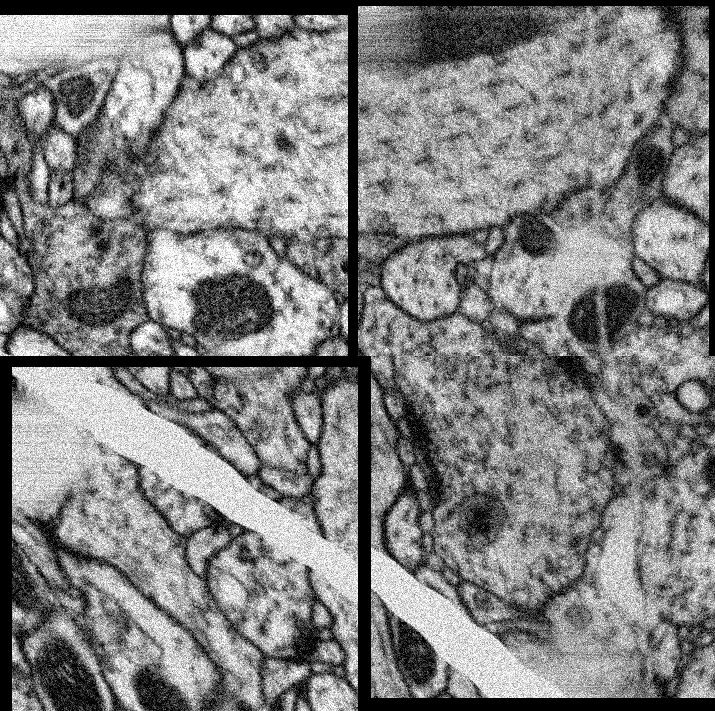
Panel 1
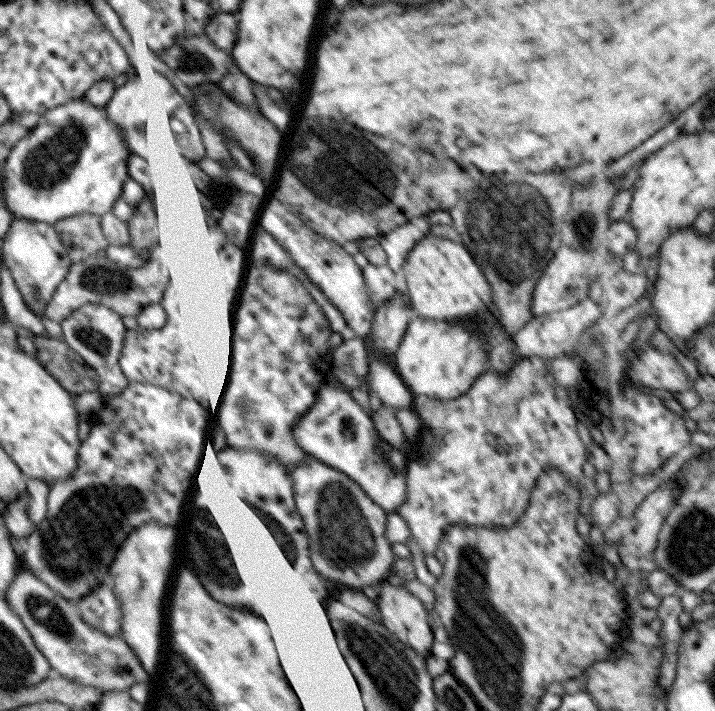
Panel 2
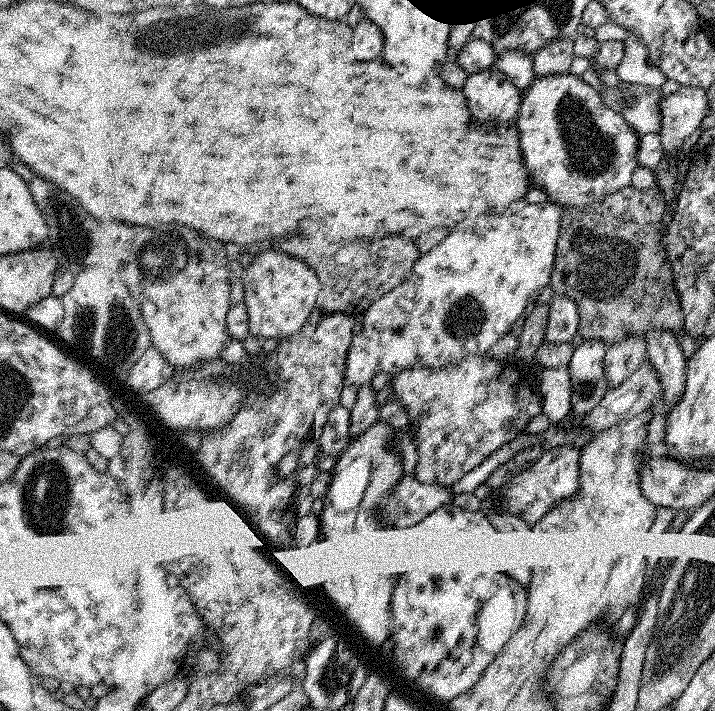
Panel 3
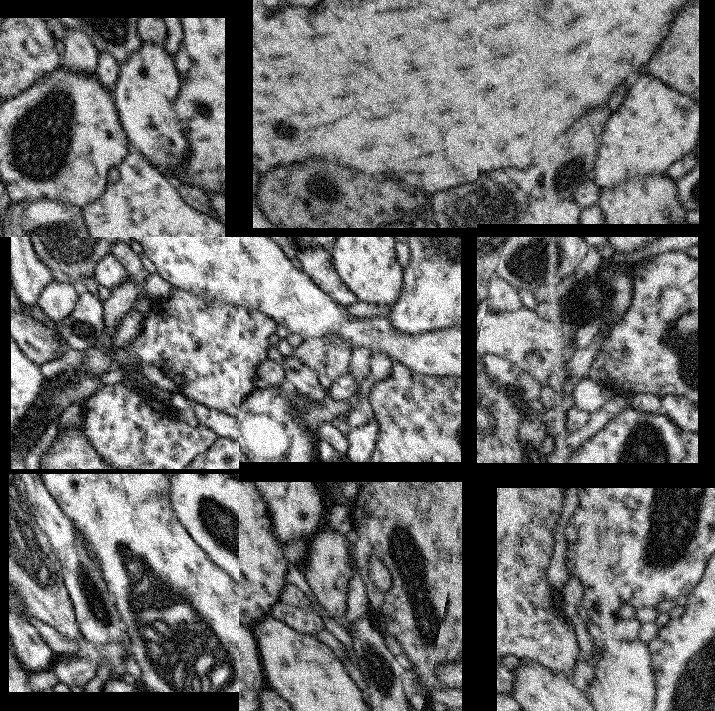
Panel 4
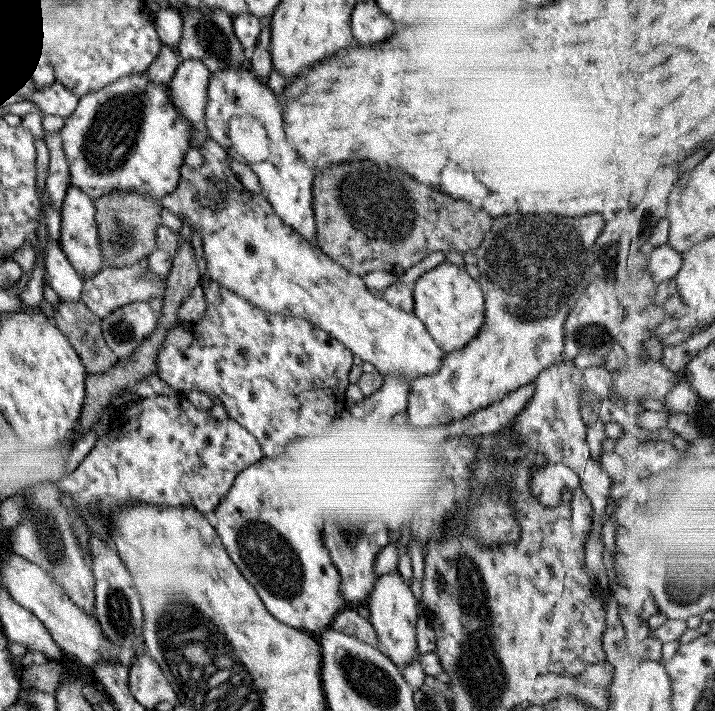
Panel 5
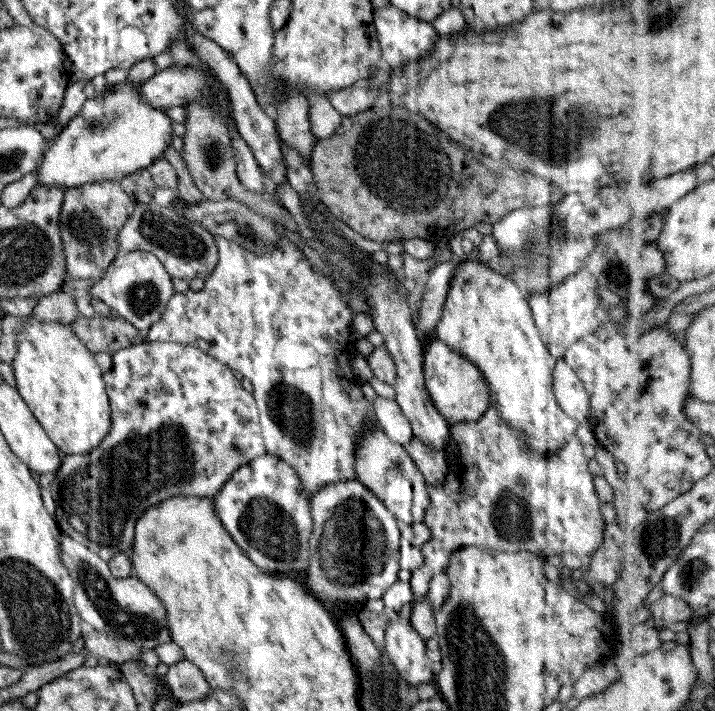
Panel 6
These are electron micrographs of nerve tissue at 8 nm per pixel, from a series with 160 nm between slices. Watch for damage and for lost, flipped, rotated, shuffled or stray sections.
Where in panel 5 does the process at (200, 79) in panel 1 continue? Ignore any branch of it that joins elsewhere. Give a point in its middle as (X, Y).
(240, 114)

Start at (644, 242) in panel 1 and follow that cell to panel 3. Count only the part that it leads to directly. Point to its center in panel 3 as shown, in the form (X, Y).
(15, 280)

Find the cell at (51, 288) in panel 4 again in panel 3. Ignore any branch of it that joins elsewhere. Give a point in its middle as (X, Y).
(620, 362)

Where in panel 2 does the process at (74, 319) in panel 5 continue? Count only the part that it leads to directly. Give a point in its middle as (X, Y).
(70, 370)

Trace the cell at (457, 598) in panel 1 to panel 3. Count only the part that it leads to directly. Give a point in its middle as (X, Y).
(332, 666)

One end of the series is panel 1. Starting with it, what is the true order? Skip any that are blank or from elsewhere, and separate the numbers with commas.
1, 3, 4, 5, 2, 6

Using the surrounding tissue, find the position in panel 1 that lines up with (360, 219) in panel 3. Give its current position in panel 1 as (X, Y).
(342, 201)

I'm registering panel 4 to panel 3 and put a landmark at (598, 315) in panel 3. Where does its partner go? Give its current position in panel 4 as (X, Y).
(81, 280)

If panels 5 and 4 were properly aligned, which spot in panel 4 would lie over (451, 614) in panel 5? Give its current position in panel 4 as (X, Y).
(392, 602)

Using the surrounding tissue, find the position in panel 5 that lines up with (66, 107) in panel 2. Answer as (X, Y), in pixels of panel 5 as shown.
(110, 100)

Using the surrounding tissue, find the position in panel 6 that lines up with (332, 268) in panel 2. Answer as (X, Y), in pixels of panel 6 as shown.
(364, 269)

